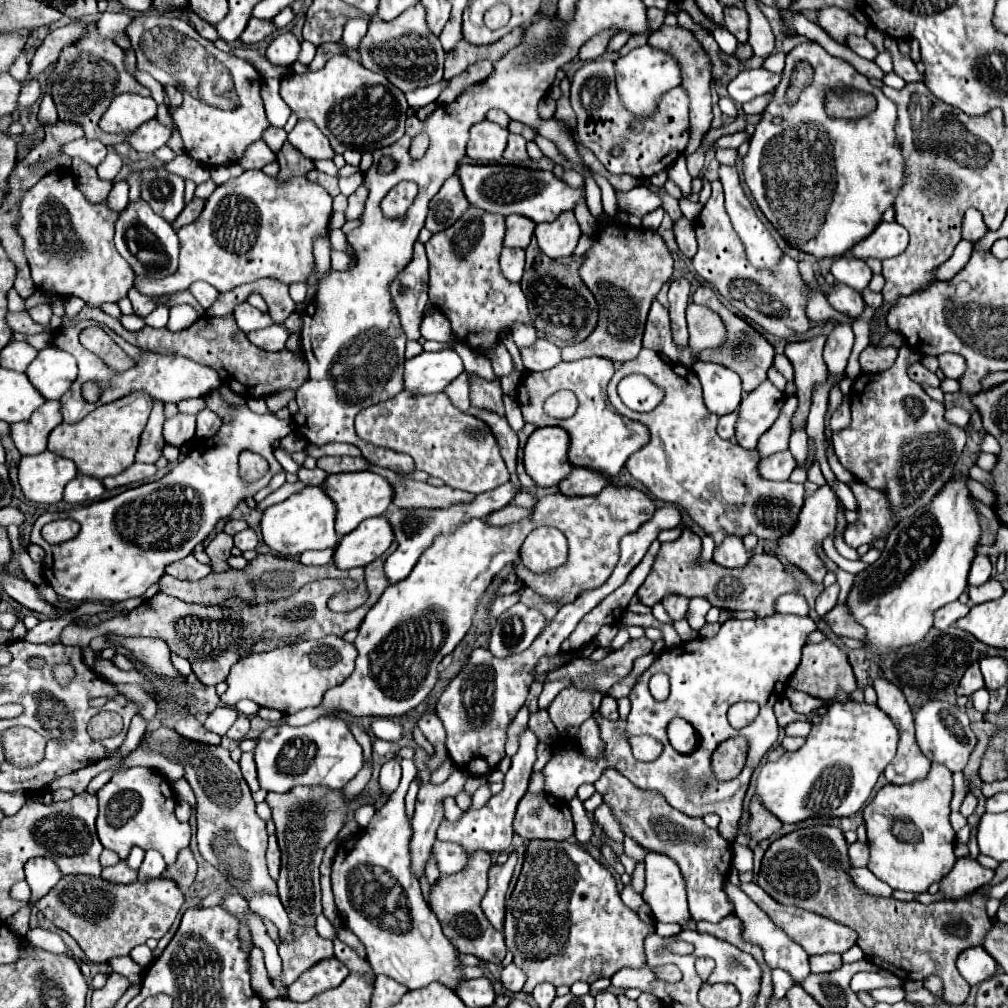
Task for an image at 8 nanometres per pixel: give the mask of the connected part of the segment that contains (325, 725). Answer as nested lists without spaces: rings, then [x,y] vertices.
[[[322,716],[306,726],[272,726],[260,734],[254,750],[258,782],[266,792],[288,792],[294,786],[328,786],[342,790],[362,768],[362,746],[354,740],[350,728],[330,716]]]

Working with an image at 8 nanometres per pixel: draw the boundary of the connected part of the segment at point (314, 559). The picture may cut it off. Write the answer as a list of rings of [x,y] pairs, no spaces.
[[[334,548],[318,550],[318,552],[304,552],[300,556],[300,562],[306,566],[322,566],[322,564],[332,562],[332,556],[334,556]]]

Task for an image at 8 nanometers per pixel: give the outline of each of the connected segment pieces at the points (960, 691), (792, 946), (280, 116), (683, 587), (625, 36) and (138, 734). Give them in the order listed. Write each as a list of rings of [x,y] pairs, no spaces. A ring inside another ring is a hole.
[[[974,662],[964,672],[964,676],[962,676],[962,680],[960,680],[958,688],[956,688],[956,694],[958,696],[970,696],[970,694],[974,694],[980,688],[984,688],[984,680],[982,680],[982,674],[980,674],[978,664]]]
[[[728,878],[724,882],[724,892],[726,892],[726,896],[728,896],[728,900],[732,902],[732,906],[734,906],[734,914],[742,920],[742,938],[746,940],[746,942],[750,942],[750,944],[756,944],[756,946],[760,946],[762,948],[762,952],[764,952],[764,960],[766,960],[766,964],[770,966],[770,968],[782,968],[782,970],[786,970],[790,976],[792,976],[792,980],[794,980],[794,984],[802,984],[808,976],[810,976],[810,964],[808,964],[808,954],[804,952],[804,948],[800,948],[800,944],[796,944],[790,936],[786,936],[786,932],[782,930],[782,928],[778,928],[768,916],[766,916],[766,912],[762,912],[744,892],[740,892],[740,888],[738,886],[734,886]]]
[[[262,78],[262,100],[266,106],[266,116],[272,126],[284,126],[290,116],[290,108],[278,94],[280,78]]]
[[[688,528],[682,530],[682,536],[678,540],[662,544],[652,570],[646,582],[642,584],[642,594],[638,594],[640,602],[652,606],[660,602],[666,594],[676,592],[688,598],[706,598],[712,606],[719,609],[750,610],[758,618],[768,618],[774,614],[774,604],[778,596],[786,592],[798,592],[796,578],[790,572],[786,572],[786,566],[774,554],[752,554],[744,568],[724,568],[716,562],[696,564],[700,548],[700,538]]]
[[[622,31],[612,37],[608,44],[607,52],[619,51],[626,44],[631,34],[627,31]]]
[[[138,714],[138,716],[134,716],[134,718],[132,718],[132,728],[128,730],[126,744],[124,744],[118,752],[128,754],[130,750],[134,750],[134,748],[136,748],[136,744],[140,742],[140,738],[144,736],[144,732],[146,732],[146,722],[144,722],[144,718]]]

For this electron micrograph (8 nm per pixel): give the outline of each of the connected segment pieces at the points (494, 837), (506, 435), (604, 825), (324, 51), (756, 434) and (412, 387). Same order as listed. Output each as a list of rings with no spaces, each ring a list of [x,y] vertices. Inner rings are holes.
[[[526,728],[520,734],[518,742],[520,742],[520,748],[512,756],[512,766],[506,772],[502,792],[494,794],[482,808],[466,810],[456,822],[442,820],[442,824],[438,828],[438,840],[448,840],[448,842],[454,842],[454,844],[460,844],[464,848],[464,852],[468,854],[468,858],[476,850],[484,850],[484,852],[490,852],[490,854],[494,854],[494,852],[500,854],[500,852],[506,852],[510,848],[510,842],[512,842],[512,836],[514,836],[514,830],[512,830],[514,812],[516,812],[516,806],[518,806],[520,798],[526,794],[528,780],[530,780],[530,774],[532,774],[532,766],[536,762],[536,744],[538,744],[538,740],[536,740],[536,734],[530,728]]]
[[[470,406],[470,410],[468,410],[468,412],[470,412],[472,416],[476,416],[476,418],[480,418],[480,420],[484,420],[484,422],[490,426],[490,430],[492,430],[492,434],[494,434],[496,442],[498,442],[500,454],[502,454],[502,458],[504,458],[504,462],[506,462],[506,466],[508,466],[508,470],[510,470],[510,474],[516,474],[518,436],[516,436],[516,432],[508,426],[506,418],[504,418],[504,416],[500,416],[500,414],[488,412],[488,410],[472,408],[472,406]]]
[[[602,804],[600,808],[594,810],[594,822],[602,828],[602,832],[614,840],[614,842],[624,842],[622,836],[622,828],[618,828],[618,820],[614,820],[614,816],[610,816],[610,808],[606,808],[606,804]]]
[[[322,44],[322,46],[318,46],[318,52],[316,52],[316,56],[314,56],[312,64],[310,64],[310,70],[324,68],[324,64],[336,54],[346,54],[346,50],[340,44]]]
[[[764,380],[764,384],[760,384],[756,390],[744,394],[736,424],[738,444],[746,450],[754,450],[758,438],[776,422],[782,404],[784,392],[780,392],[770,380]]]
[[[452,348],[440,352],[422,352],[406,360],[404,390],[412,394],[436,394],[462,372],[464,364]]]

